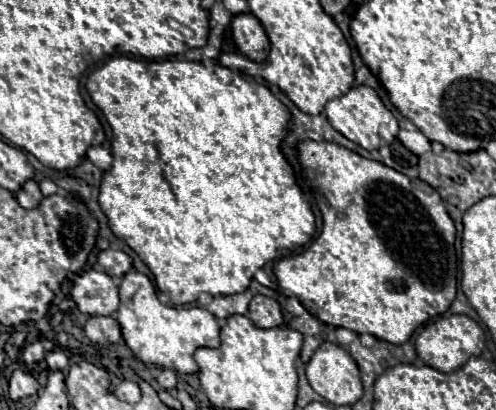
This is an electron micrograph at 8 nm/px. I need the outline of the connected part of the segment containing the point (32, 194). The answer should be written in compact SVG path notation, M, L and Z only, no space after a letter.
M28 179L22 187L20 187L20 191L16 193L16 199L18 199L18 203L24 207L24 209L32 209L32 207L36 207L40 201L42 201L42 191L40 191L40 187L38 187L38 183L34 181L34 179Z

